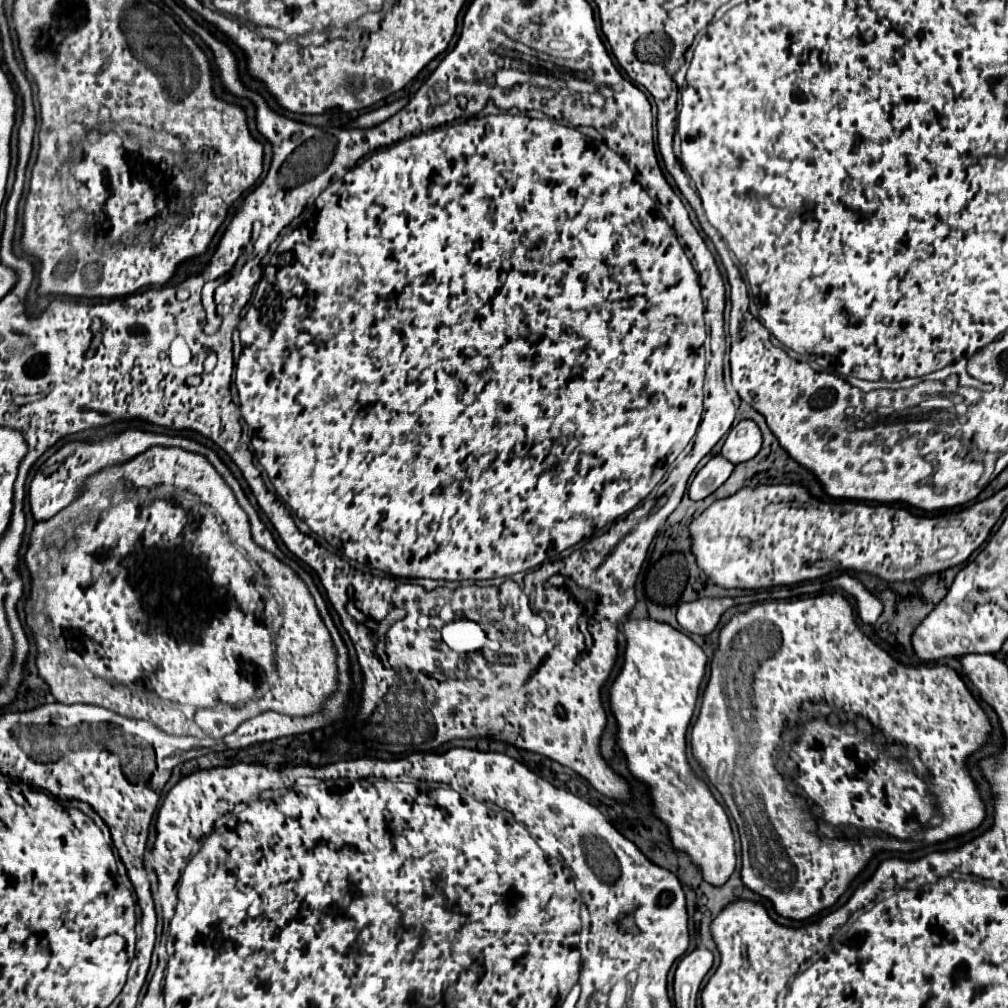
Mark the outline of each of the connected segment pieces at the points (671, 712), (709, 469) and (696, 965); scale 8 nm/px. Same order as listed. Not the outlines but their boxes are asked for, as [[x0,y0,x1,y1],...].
[[609,619,735,885],[689,455,733,501],[675,947,713,991]]

